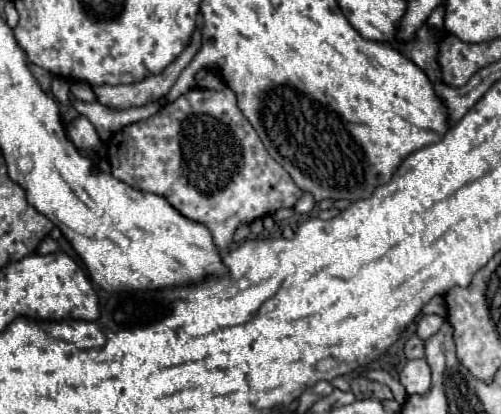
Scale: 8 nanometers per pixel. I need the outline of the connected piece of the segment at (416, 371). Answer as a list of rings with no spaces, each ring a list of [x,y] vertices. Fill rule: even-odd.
[[[409,360],[399,374],[399,382],[407,394],[425,394],[431,386],[431,370],[425,360]]]

